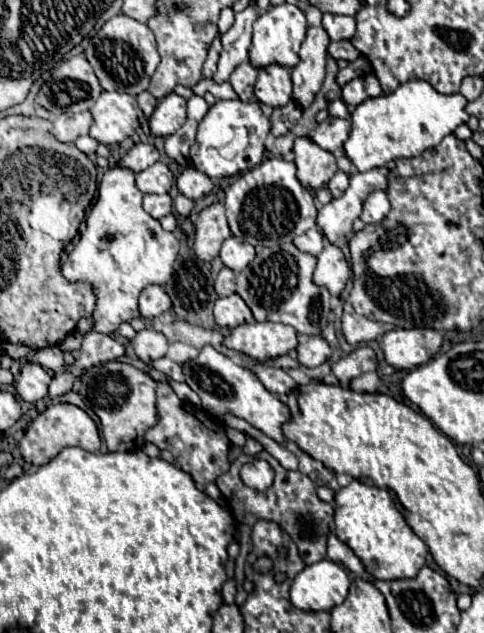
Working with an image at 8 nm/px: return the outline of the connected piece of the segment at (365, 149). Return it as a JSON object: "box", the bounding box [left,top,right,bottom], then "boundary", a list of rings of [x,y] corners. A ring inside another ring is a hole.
{"box":[344,80,468,170],"boundary":[[[408,80],[404,84],[400,84],[392,94],[382,94],[376,98],[368,98],[362,104],[356,106],[356,110],[350,114],[350,136],[344,142],[344,150],[346,156],[352,160],[352,164],[360,170],[372,170],[378,166],[388,166],[390,162],[398,160],[398,158],[414,158],[420,156],[424,150],[434,148],[440,144],[440,140],[446,134],[452,134],[460,124],[468,122],[468,114],[466,114],[466,106],[468,100],[462,94],[440,94],[436,92],[426,80]]]}

